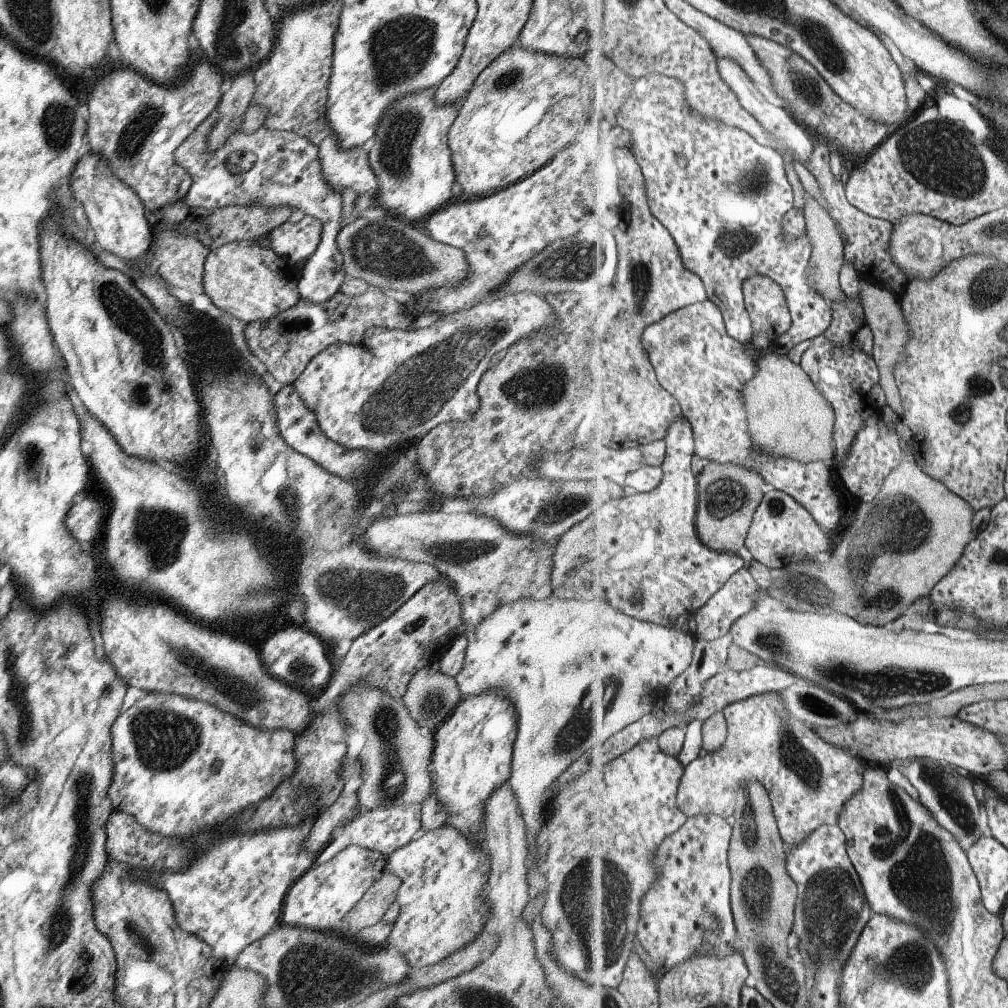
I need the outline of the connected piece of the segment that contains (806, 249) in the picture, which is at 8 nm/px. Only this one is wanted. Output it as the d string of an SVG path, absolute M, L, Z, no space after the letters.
M657 73L656 75L645 76L643 80L636 81L634 86L634 97L631 98L631 104L623 106L619 110L619 114L611 120L595 121L594 124L603 124L612 129L617 129L623 133L623 136L631 134L633 154L639 161L642 168L642 173L646 182L646 195L649 208L668 229L672 232L673 238L676 240L677 246L681 248L682 259L685 261L685 266L691 272L697 273L702 278L702 283L706 286L708 291L708 298L711 299L724 312L724 319L729 334L739 340L739 342L751 342L751 337L754 334L754 326L752 324L752 317L748 313L746 307L744 284L753 275L767 275L775 282L784 288L784 293L788 298L790 305L790 312L792 314L792 326L783 335L776 340L777 352L783 356L789 354L795 346L799 346L801 342L812 338L817 338L821 334L825 335L826 330L830 327L833 318L833 306L829 304L815 289L811 286L811 281L808 280L808 268L810 260L812 259L811 242L806 235L802 235L797 240L789 239L784 233L784 216L795 206L795 194L793 194L793 186L787 182L787 172L785 172L784 158L768 146L759 144L749 132L734 127L733 125L723 124L719 119L705 120L701 115L690 105L688 101L688 92L686 84L676 76L664 75Z

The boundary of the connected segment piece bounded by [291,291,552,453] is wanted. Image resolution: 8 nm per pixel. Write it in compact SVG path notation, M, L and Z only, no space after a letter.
M531 291L503 293L491 301L483 301L473 305L471 308L457 311L451 315L445 315L422 329L383 330L383 332L374 332L371 336L364 338L364 341L362 338L359 338L359 340L352 341L351 343L330 344L309 360L307 366L305 366L301 374L291 384L302 398L302 403L305 403L305 406L315 413L318 430L333 442L340 444L346 449L371 449L376 450L377 453L401 449L408 445L410 441L425 436L425 433L435 428L438 424L468 419L476 411L478 403L476 386L480 376L487 369L489 357L500 350L506 350L511 343L532 335L533 331L542 331L545 325L550 325L551 321L552 310L549 308L547 302L537 293Z

